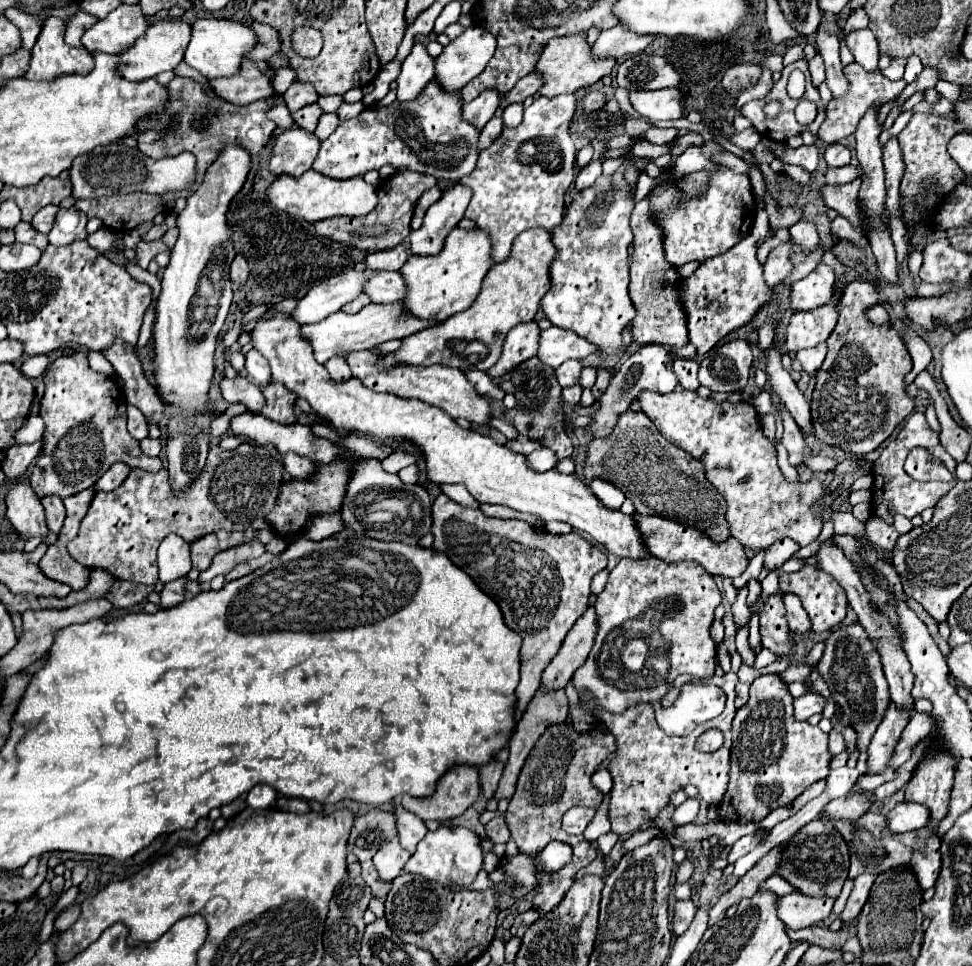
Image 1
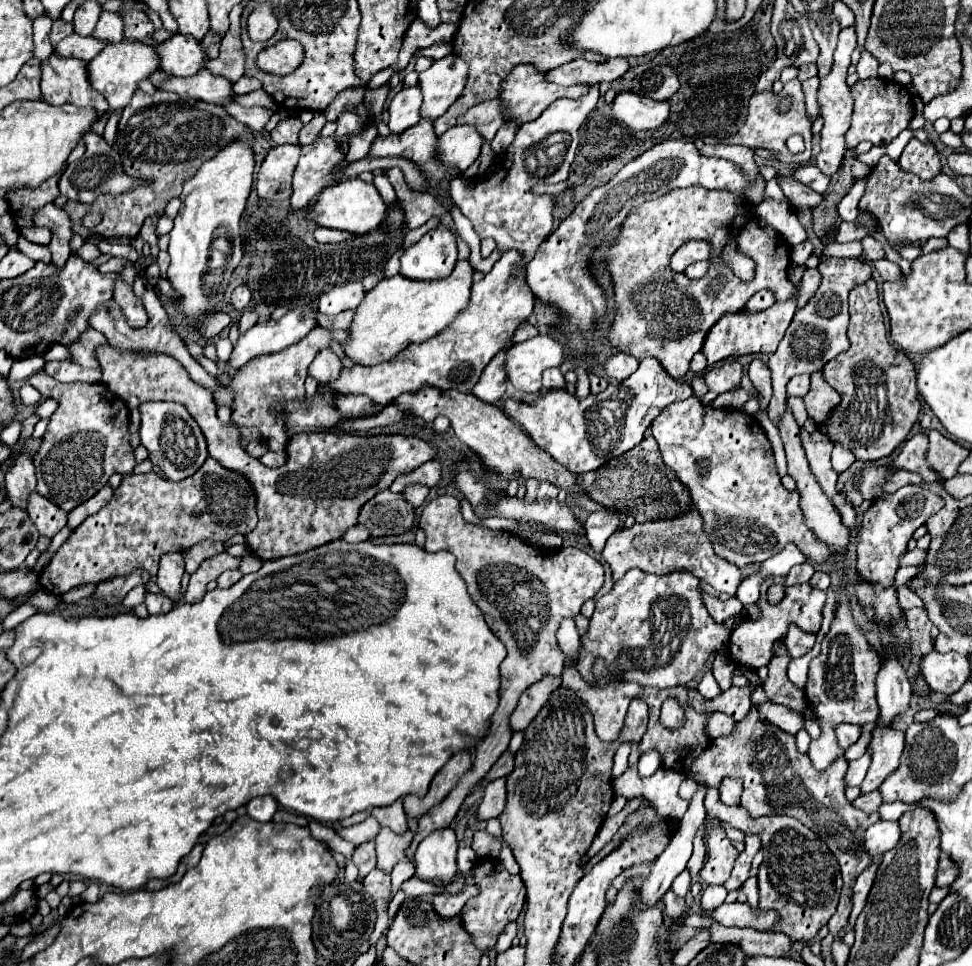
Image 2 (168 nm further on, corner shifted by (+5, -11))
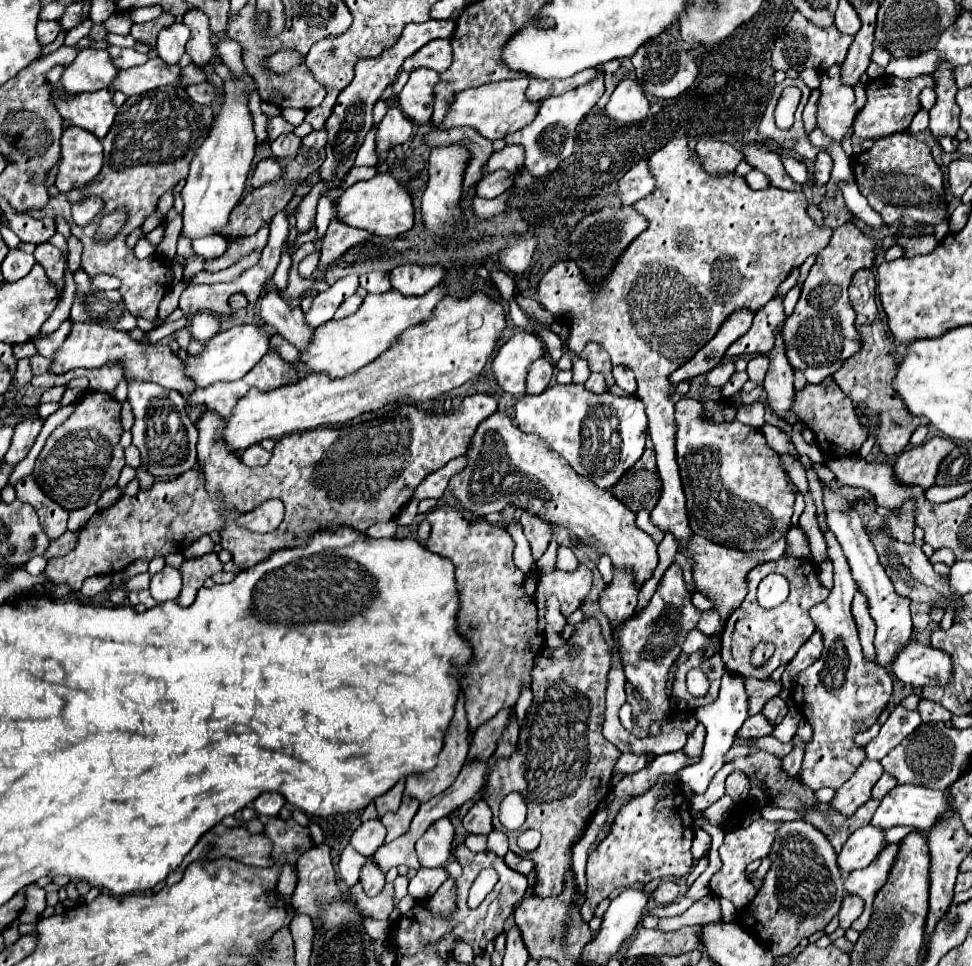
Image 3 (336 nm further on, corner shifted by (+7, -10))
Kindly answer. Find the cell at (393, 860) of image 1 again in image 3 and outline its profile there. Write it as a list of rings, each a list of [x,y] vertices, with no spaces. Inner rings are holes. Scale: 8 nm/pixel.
[[[411,800],[409,804],[401,804],[401,808],[395,814],[385,814],[381,818],[383,826],[387,828],[385,842],[391,842],[391,840],[395,840],[395,838],[399,838],[399,836],[403,836],[407,832],[417,808],[419,808],[419,802]]]

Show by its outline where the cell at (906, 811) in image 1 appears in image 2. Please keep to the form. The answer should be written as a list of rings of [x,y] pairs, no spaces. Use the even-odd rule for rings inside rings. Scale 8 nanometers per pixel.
[[[877,821],[865,831],[863,837],[863,849],[871,857],[881,857],[885,851],[893,849],[901,837],[899,823],[897,821]]]

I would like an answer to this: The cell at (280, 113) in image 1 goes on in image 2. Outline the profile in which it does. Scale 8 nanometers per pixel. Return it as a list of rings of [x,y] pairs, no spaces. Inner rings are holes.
[[[229,101],[227,105],[223,105],[223,109],[231,117],[235,117],[239,123],[251,127],[253,131],[261,131],[267,125],[269,117],[273,115],[273,111],[269,111],[269,109],[263,109],[263,107],[251,107],[251,109],[247,109],[247,107],[241,107],[235,101]]]

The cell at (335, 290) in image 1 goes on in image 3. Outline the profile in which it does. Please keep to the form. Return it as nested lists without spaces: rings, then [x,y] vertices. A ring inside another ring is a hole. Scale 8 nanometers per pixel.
[[[239,324],[229,330],[223,330],[205,344],[205,350],[199,356],[185,360],[187,376],[193,378],[197,386],[209,386],[219,380],[239,380],[269,352],[269,342],[271,336],[267,336],[267,332],[263,332],[263,326],[257,324]]]

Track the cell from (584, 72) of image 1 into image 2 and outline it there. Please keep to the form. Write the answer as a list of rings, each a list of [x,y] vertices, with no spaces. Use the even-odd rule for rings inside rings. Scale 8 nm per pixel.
[[[519,65],[501,83],[499,101],[501,101],[501,107],[503,107],[503,121],[505,121],[505,125],[507,123],[515,123],[517,127],[521,127],[523,123],[529,123],[529,121],[537,119],[553,101],[557,101],[561,97],[577,99],[581,93],[585,93],[585,89],[589,89],[589,85],[575,85],[575,87],[549,85],[545,81],[545,75],[537,73],[531,65]]]

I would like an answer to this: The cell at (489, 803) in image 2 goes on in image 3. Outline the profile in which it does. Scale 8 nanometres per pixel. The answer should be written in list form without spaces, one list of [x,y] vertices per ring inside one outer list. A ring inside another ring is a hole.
[[[485,800],[475,802],[475,806],[465,814],[463,826],[469,834],[489,834],[493,830],[491,808],[485,804]]]

